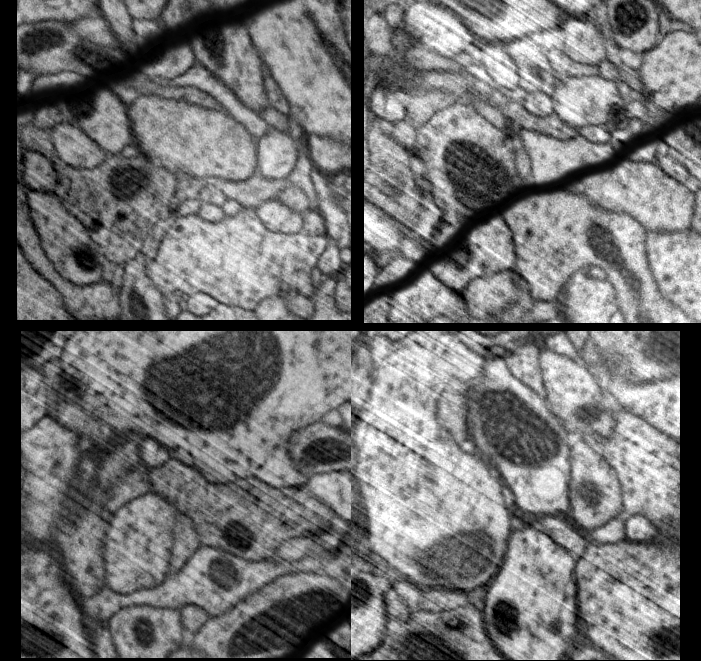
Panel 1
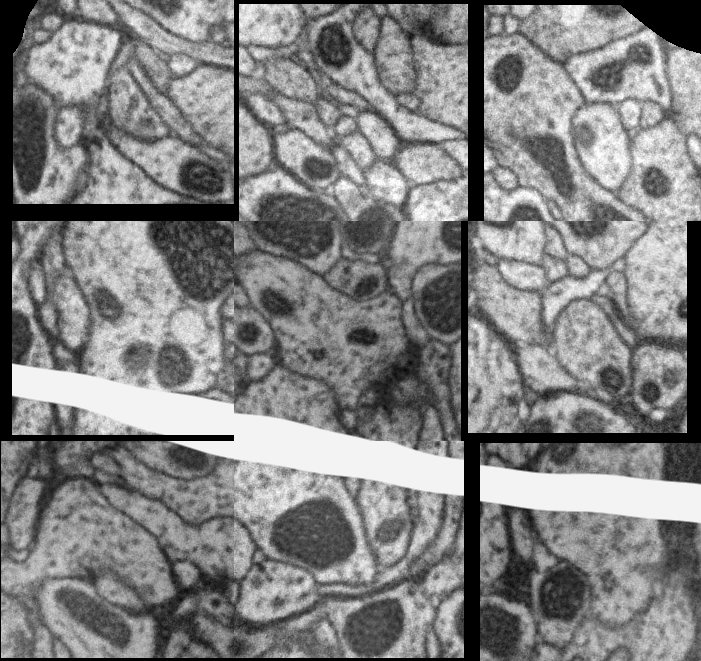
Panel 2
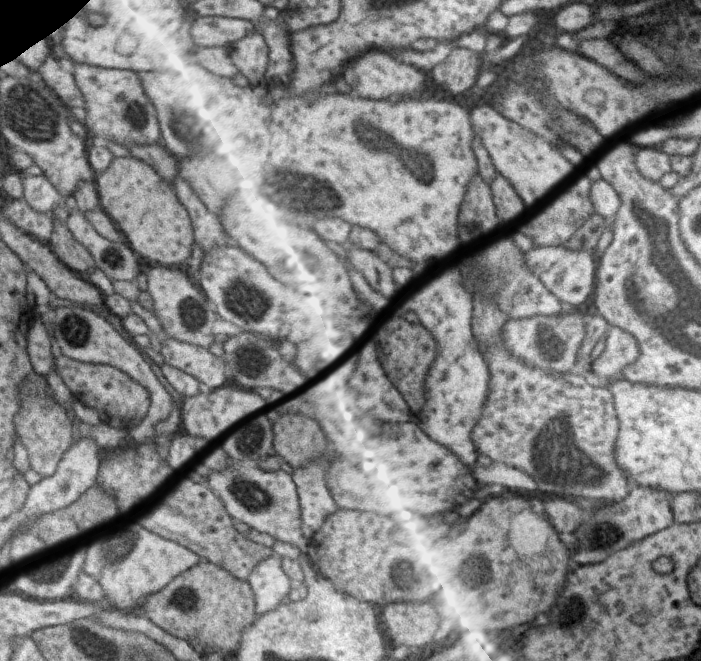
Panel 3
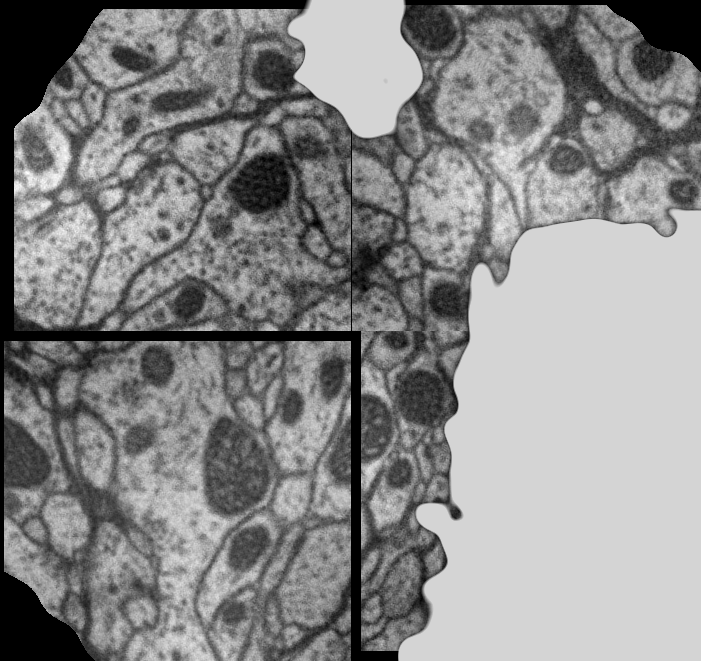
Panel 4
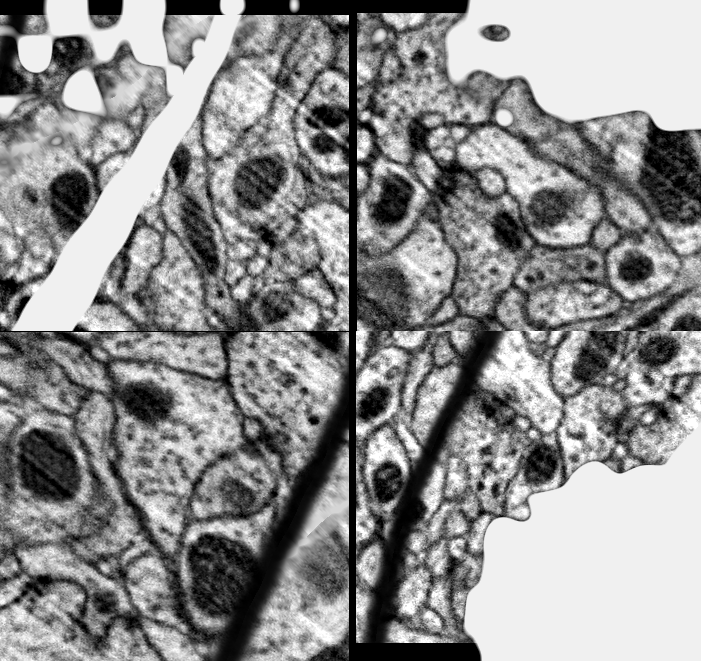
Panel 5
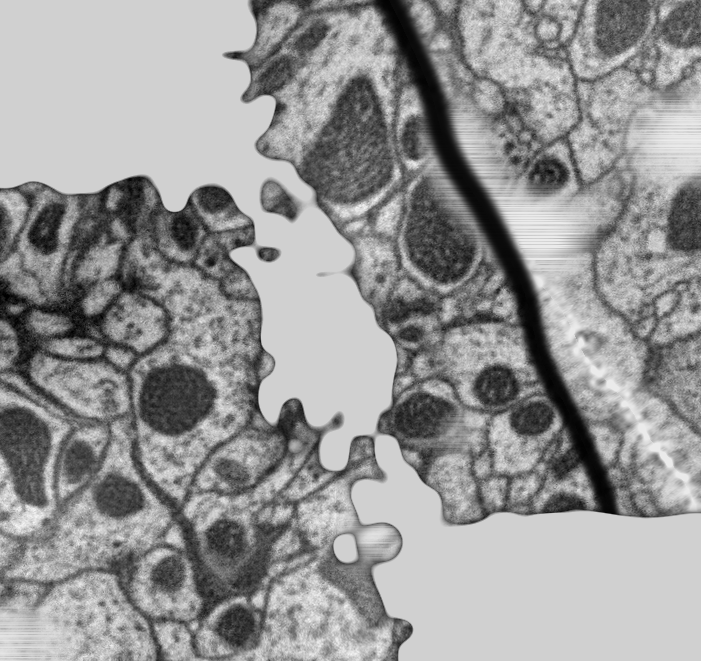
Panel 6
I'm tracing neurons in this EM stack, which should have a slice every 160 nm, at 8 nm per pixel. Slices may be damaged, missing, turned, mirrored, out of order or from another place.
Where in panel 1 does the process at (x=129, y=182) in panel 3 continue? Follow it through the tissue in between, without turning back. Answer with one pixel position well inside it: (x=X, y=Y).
(x=186, y=140)

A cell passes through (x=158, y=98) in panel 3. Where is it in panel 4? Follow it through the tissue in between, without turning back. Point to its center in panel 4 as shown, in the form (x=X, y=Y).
(x=241, y=563)

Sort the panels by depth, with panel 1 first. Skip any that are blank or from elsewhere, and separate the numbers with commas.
1, 5, 6, 2, 4, 3

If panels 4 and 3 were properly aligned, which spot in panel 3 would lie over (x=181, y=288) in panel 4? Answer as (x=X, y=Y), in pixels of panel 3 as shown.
(x=488, y=212)

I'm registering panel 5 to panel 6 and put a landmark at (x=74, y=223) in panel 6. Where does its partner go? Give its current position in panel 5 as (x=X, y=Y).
(x=409, y=236)

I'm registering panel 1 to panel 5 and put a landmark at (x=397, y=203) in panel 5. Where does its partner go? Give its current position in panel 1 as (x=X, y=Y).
(x=283, y=456)

